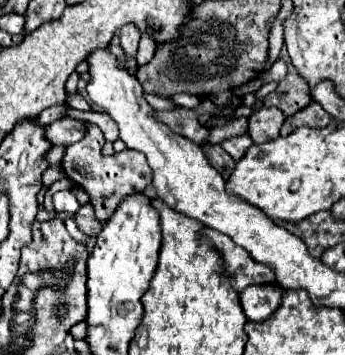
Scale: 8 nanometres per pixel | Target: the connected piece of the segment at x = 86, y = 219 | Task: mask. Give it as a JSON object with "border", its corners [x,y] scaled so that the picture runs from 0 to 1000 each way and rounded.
{"border":[[[255,572],[255,577],[238,577],[238,583],[220,594],[214,617],[220,617],[220,628],[226,628],[226,645],[232,645],[238,656],[249,656],[255,668],[278,668],[278,662],[290,656],[290,645],[296,645],[296,628],[272,611],[272,589],[267,589],[261,572]]]}

